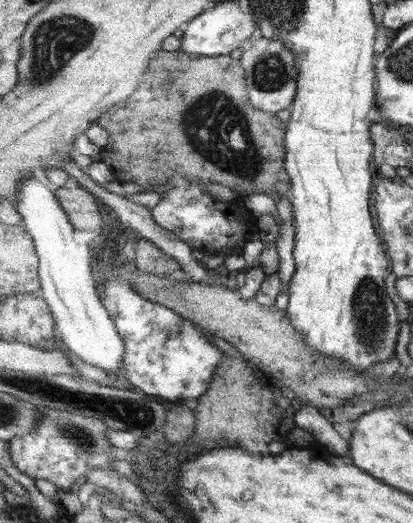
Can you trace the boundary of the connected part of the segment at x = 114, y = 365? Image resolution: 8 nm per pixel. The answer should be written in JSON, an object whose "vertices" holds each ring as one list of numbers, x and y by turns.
{"vertices":[[33,175,20,181,16,200,18,212,23,218,23,225,33,235,41,262,39,274,43,280,43,298,55,312,55,324,62,347,83,362,105,371,111,378,122,375,126,344,110,315,111,307,97,292,93,273,94,258,89,248,75,242,75,226,53,191,43,186]]}

